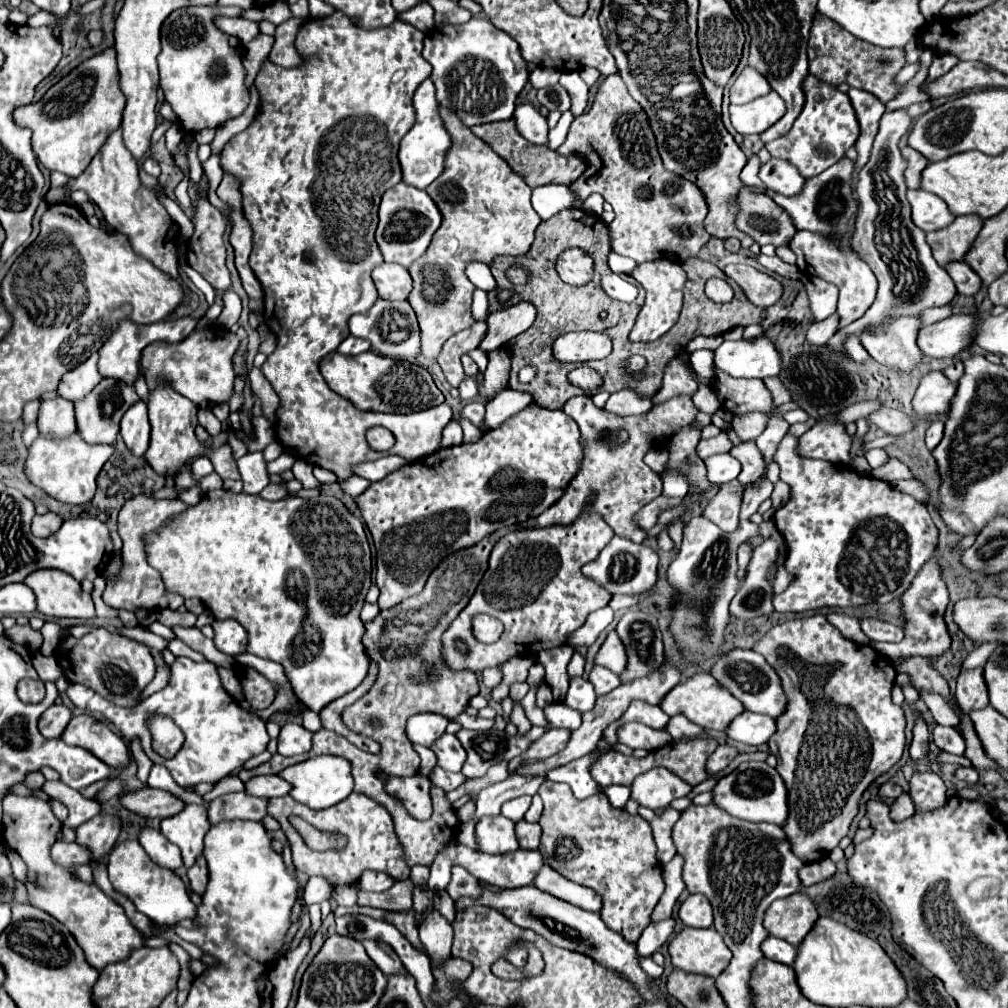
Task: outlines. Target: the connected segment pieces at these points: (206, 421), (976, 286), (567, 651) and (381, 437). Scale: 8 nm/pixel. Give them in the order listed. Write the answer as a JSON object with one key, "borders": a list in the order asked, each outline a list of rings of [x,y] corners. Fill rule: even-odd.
{"borders":[[[[199,408],[197,420],[199,420],[199,424],[209,432],[211,438],[215,438],[215,436],[221,432],[221,422],[213,416],[213,412],[211,412],[209,408]]],[[[951,262],[947,266],[947,272],[953,278],[957,292],[963,296],[975,296],[983,286],[981,278],[971,270],[971,266],[967,262]]],[[[559,646],[553,650],[539,652],[539,662],[545,666],[545,682],[551,686],[555,700],[563,700],[567,694],[569,684],[567,664],[571,660],[571,654],[573,654],[571,646]]],[[[373,426],[367,430],[367,442],[373,450],[389,450],[395,444],[395,438],[391,434],[391,430],[383,428],[383,426]]]]}

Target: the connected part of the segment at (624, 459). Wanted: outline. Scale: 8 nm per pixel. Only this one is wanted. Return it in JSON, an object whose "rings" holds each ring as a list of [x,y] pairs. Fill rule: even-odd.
{"rings":[[[573,396],[565,402],[563,412],[569,414],[583,436],[583,444],[585,444],[585,458],[581,462],[581,470],[579,474],[573,478],[573,482],[567,486],[565,494],[561,496],[559,502],[555,502],[549,510],[545,510],[541,516],[529,518],[523,526],[533,526],[533,528],[545,528],[545,526],[553,526],[553,524],[561,524],[561,526],[569,526],[573,524],[587,508],[587,504],[593,504],[593,514],[599,514],[617,536],[625,536],[631,542],[641,544],[643,540],[647,540],[647,534],[643,530],[639,530],[631,518],[633,514],[645,506],[647,502],[651,502],[653,498],[657,498],[661,494],[661,476],[655,474],[645,462],[643,456],[647,454],[647,450],[655,444],[661,444],[663,440],[667,440],[673,434],[673,428],[677,426],[687,426],[693,422],[697,408],[693,406],[691,398],[687,396],[677,396],[665,404],[653,406],[647,414],[641,416],[617,416],[611,412],[605,412],[603,408],[597,408],[593,404],[591,398],[585,396]],[[619,428],[625,428],[627,432],[631,432],[629,442],[623,448],[617,450],[609,450],[609,440],[617,434]]]}

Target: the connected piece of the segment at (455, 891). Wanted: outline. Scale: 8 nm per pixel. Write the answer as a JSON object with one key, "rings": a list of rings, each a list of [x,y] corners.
{"rings":[[[453,866],[453,878],[451,878],[449,886],[447,886],[447,892],[455,900],[455,898],[461,898],[461,896],[477,898],[477,894],[481,890],[479,890],[477,878],[473,878],[463,866]]]}

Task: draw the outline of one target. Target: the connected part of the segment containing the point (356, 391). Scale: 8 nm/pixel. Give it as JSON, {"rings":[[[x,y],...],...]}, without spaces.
{"rings":[[[373,350],[359,356],[343,356],[339,352],[331,352],[321,360],[321,374],[333,392],[347,398],[359,410],[409,414],[445,402],[441,390],[435,386],[431,374],[423,366],[391,360]]]}

